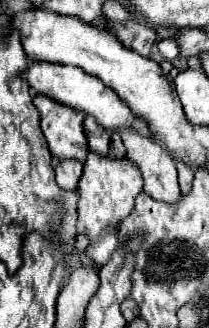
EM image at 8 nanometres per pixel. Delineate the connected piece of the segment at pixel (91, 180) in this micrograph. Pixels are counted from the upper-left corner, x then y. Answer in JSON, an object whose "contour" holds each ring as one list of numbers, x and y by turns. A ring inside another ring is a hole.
{"contour":[[89,151,87,161,83,163,83,177,79,181,77,193,79,193,79,205,77,205,77,227,79,231,89,231,91,241,107,227,107,225,119,225,123,217,127,217,133,211,135,197,143,189,141,171,125,157,125,159,105,159,101,155,93,155]]}

